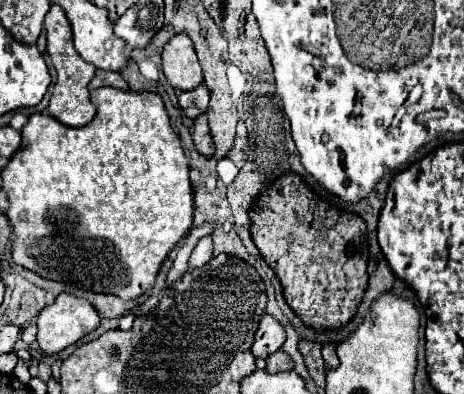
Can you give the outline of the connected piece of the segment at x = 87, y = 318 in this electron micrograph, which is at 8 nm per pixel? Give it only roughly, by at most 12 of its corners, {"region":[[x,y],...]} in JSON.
{"region":[[60,293],[38,315],[38,345],[54,355],[100,325],[90,301]]}

